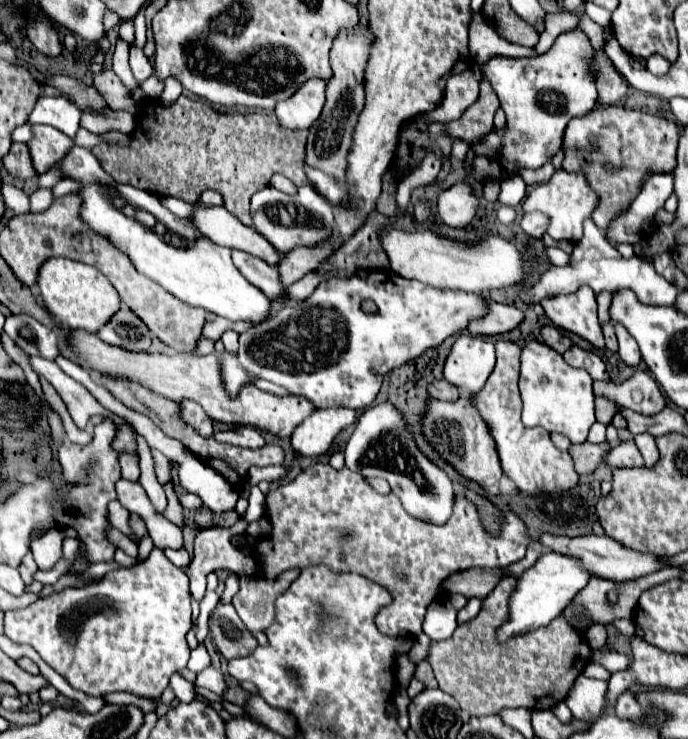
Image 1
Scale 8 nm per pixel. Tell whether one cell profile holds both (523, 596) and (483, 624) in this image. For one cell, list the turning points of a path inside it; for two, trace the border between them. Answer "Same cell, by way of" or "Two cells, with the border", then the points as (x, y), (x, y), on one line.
Two cells, with the border (520, 575), (517, 587), (514, 589), (509, 602), (509, 621), (505, 622), (497, 632), (498, 639), (501, 642), (506, 642), (509, 638), (514, 637)

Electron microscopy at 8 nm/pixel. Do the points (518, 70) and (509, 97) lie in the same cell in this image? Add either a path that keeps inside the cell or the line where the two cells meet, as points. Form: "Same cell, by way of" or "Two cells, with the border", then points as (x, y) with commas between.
Same cell, by way of (507, 89)

